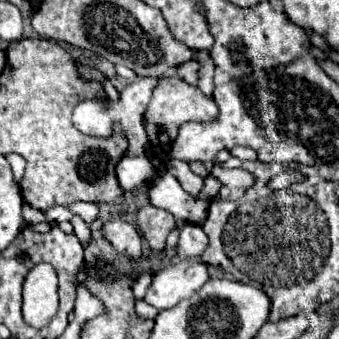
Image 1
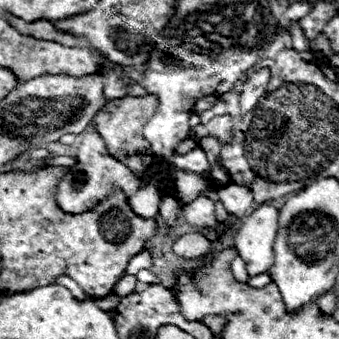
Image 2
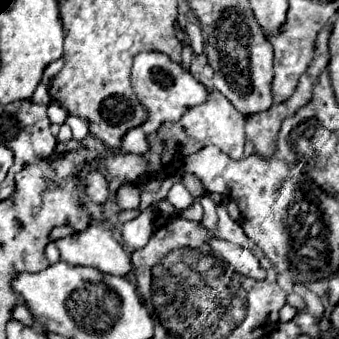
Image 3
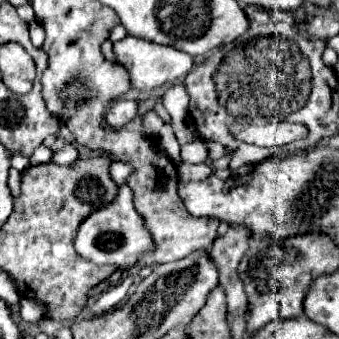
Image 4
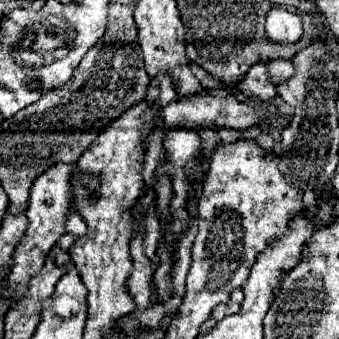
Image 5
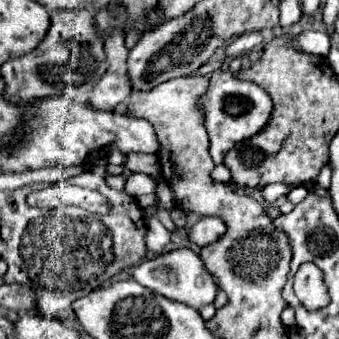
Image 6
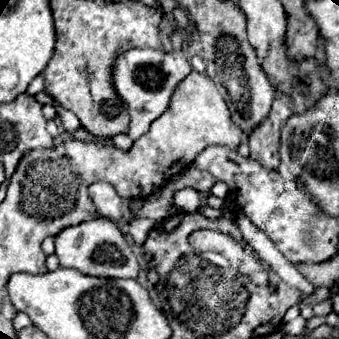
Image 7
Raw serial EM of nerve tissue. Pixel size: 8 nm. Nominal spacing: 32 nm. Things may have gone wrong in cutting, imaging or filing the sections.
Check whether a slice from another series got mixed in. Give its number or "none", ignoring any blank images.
5

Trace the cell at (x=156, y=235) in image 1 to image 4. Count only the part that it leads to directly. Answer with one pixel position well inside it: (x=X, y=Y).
(x=152, y=124)

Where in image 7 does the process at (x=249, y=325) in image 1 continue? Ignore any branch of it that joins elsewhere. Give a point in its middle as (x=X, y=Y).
(x=117, y=316)

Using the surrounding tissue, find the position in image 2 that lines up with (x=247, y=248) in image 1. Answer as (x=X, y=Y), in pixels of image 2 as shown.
(x=279, y=163)

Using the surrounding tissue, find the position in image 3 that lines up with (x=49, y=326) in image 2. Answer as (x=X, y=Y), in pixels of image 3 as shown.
(x=22, y=38)

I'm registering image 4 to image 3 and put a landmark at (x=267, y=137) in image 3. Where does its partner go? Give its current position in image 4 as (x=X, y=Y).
(x=231, y=251)

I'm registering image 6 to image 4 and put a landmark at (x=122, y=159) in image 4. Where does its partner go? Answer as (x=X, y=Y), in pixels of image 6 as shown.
(x=214, y=184)

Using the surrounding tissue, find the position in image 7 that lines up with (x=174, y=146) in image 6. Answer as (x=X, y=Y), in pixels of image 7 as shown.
(x=179, y=147)

